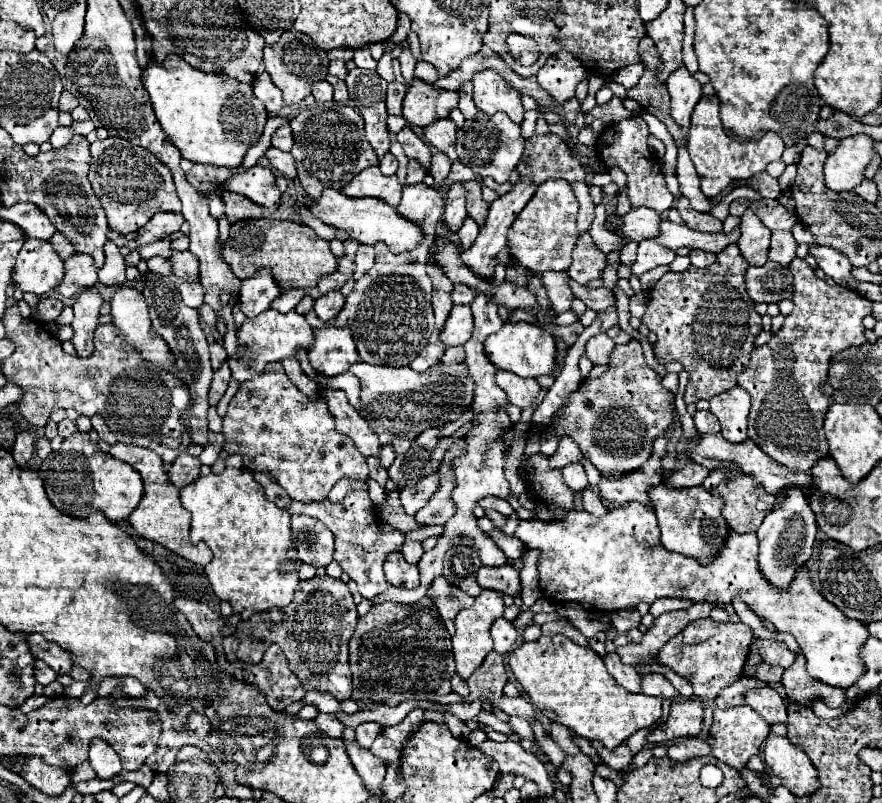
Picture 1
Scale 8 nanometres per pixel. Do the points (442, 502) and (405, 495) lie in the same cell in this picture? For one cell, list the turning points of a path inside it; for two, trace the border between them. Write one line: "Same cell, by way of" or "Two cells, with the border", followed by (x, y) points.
Two cells, with the border (414, 517), (416, 512), (419, 512), (428, 503), (428, 500), (435, 495), (436, 490), (440, 487), (437, 473)

